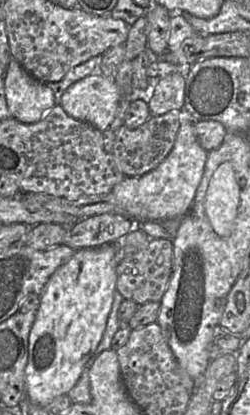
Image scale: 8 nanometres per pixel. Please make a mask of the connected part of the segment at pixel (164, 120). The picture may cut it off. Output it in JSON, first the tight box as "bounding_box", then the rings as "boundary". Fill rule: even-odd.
{"bounding_box":[111,111,181,177],"boundary":[[[170,111],[160,116],[151,115],[144,124],[135,129],[125,125],[118,129],[111,153],[125,177],[141,176],[156,168],[166,158],[181,125],[180,115],[180,111]]]}

